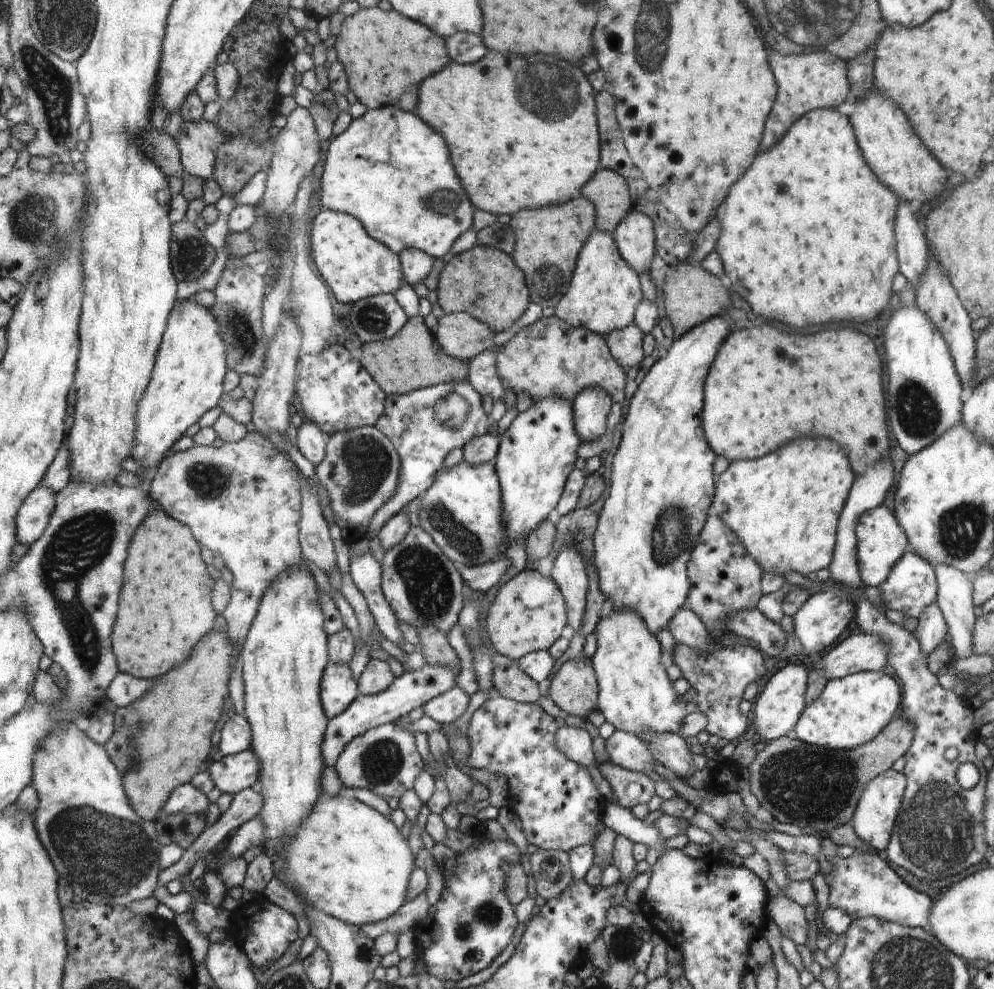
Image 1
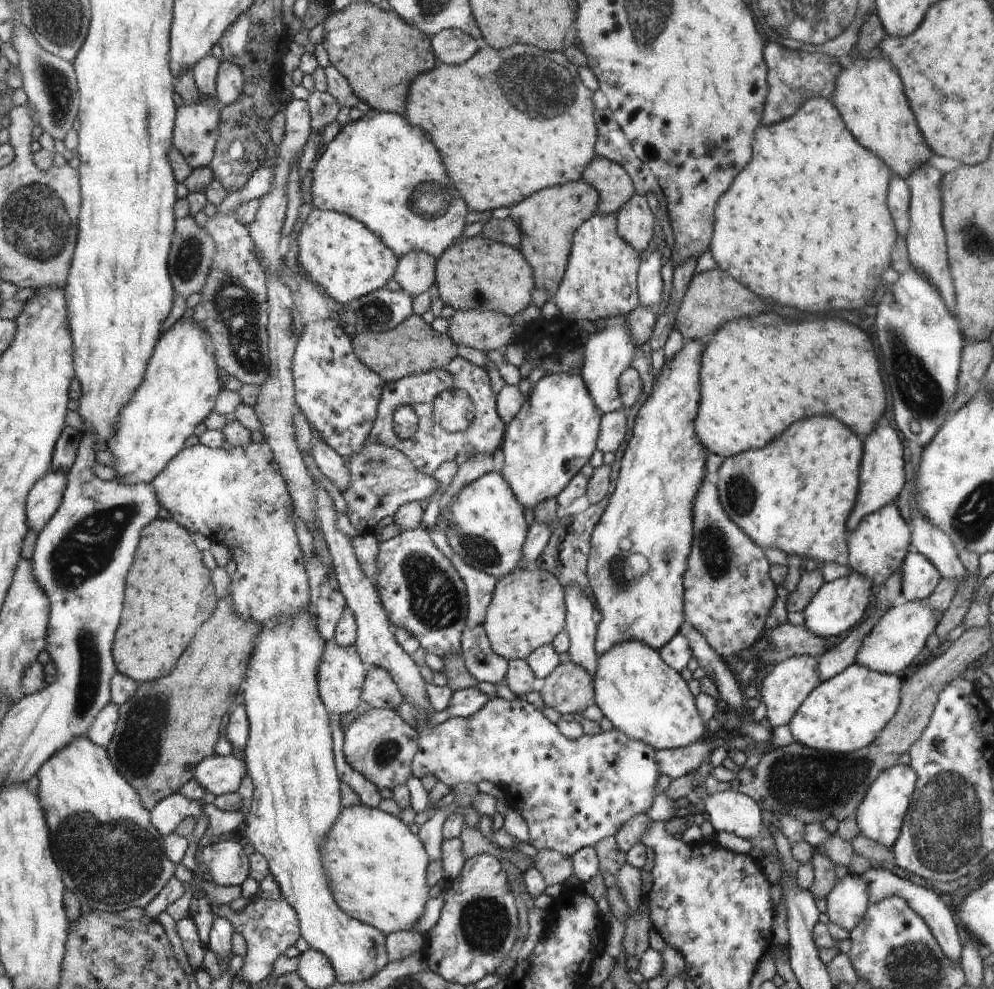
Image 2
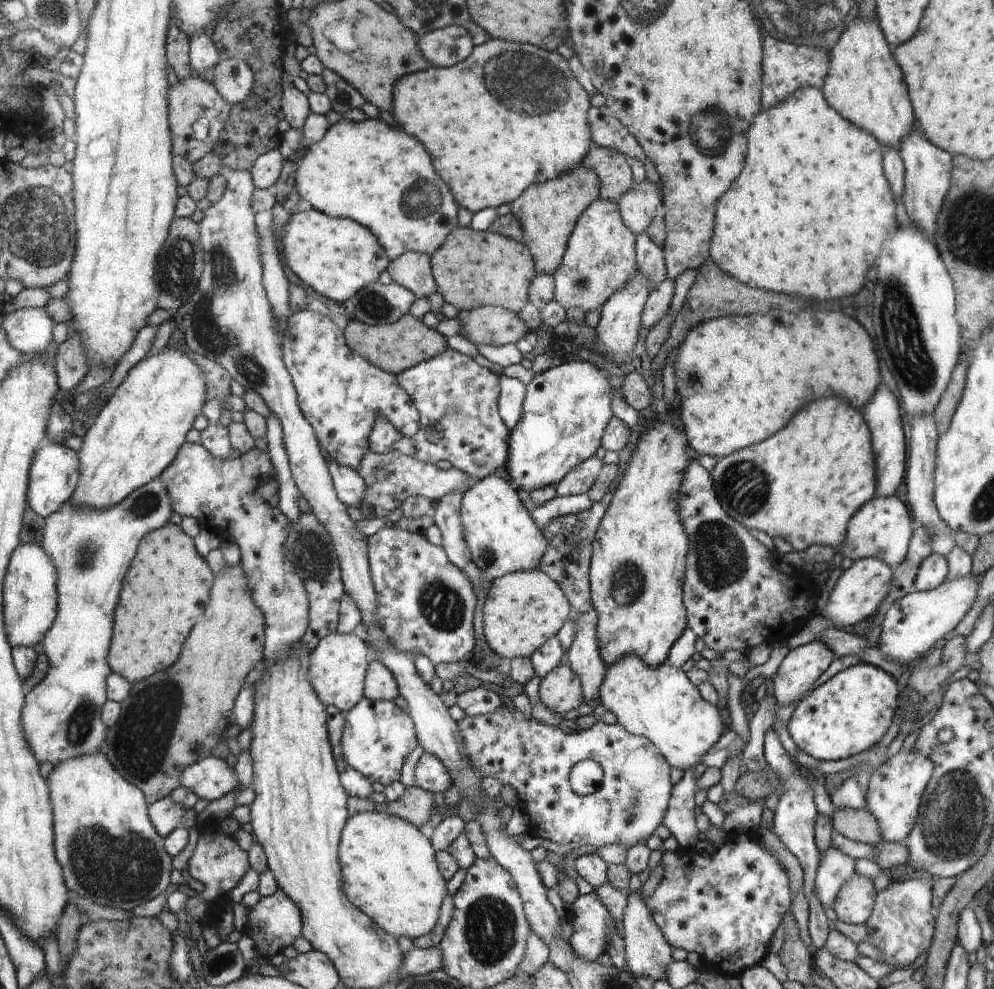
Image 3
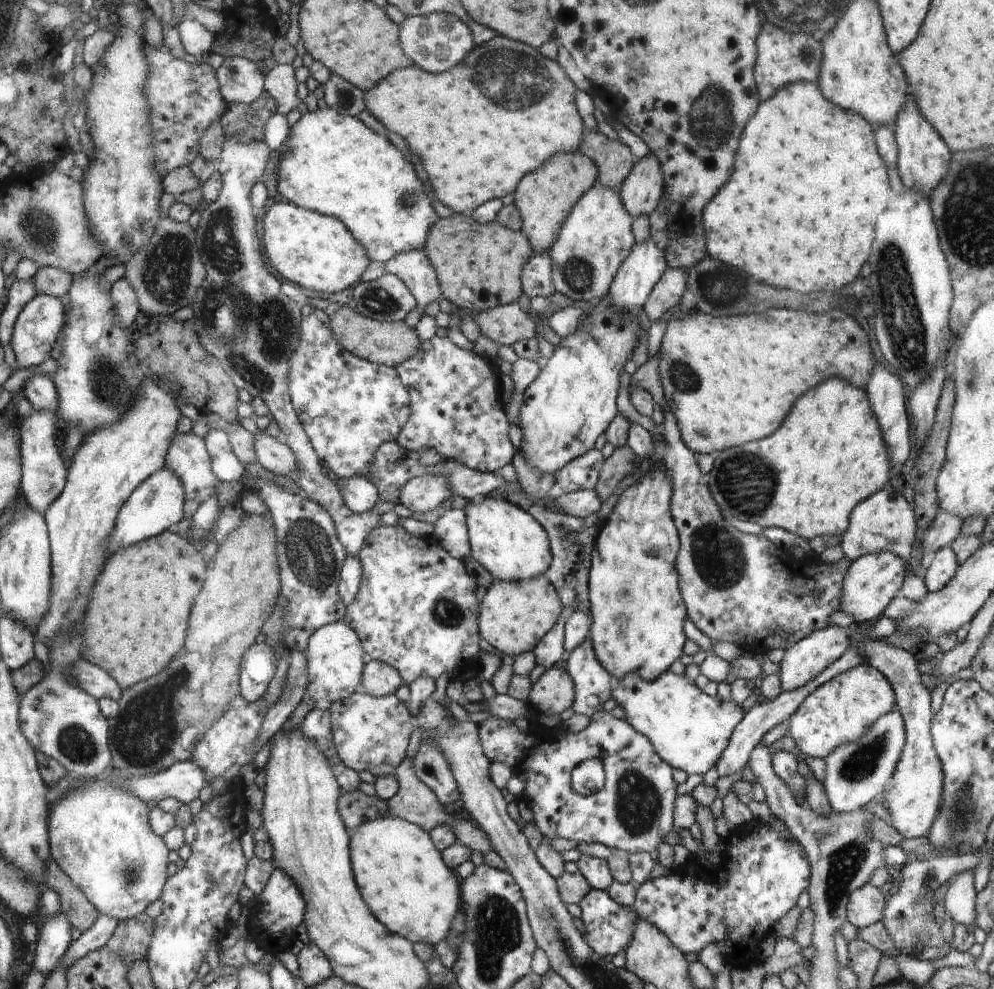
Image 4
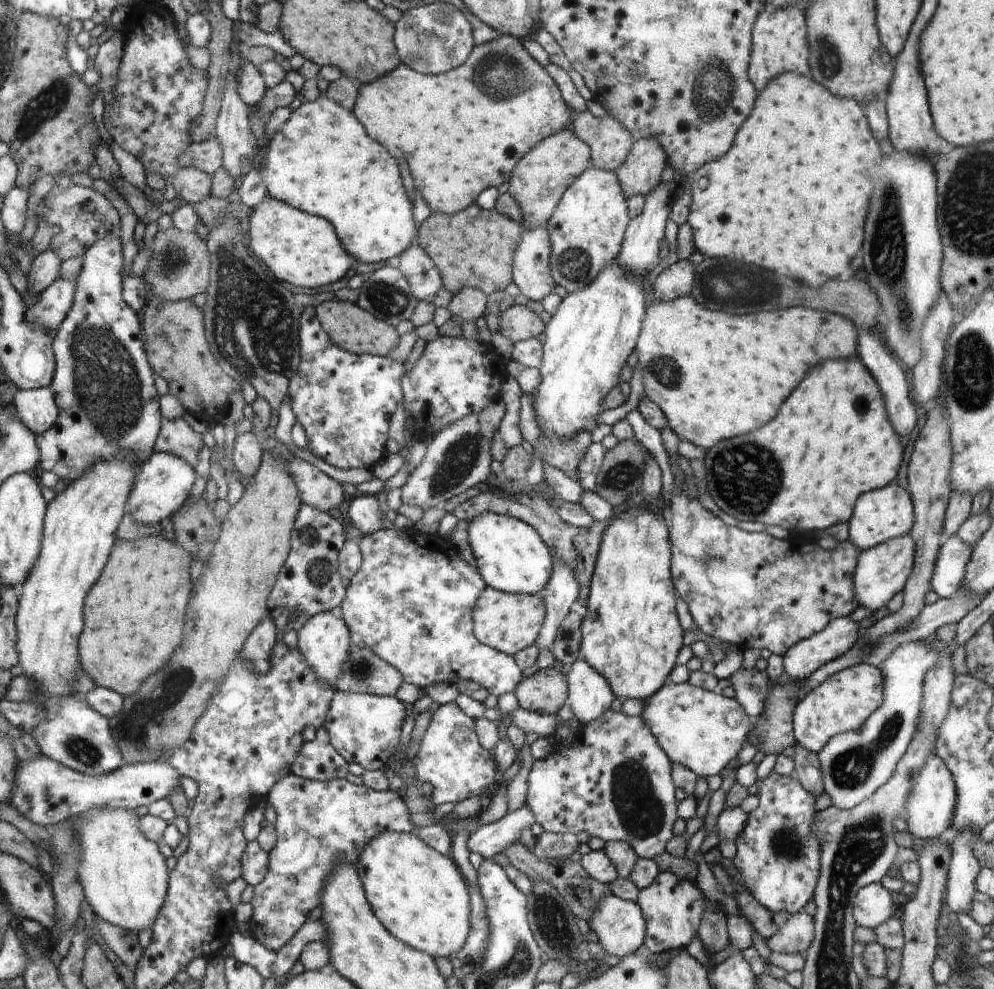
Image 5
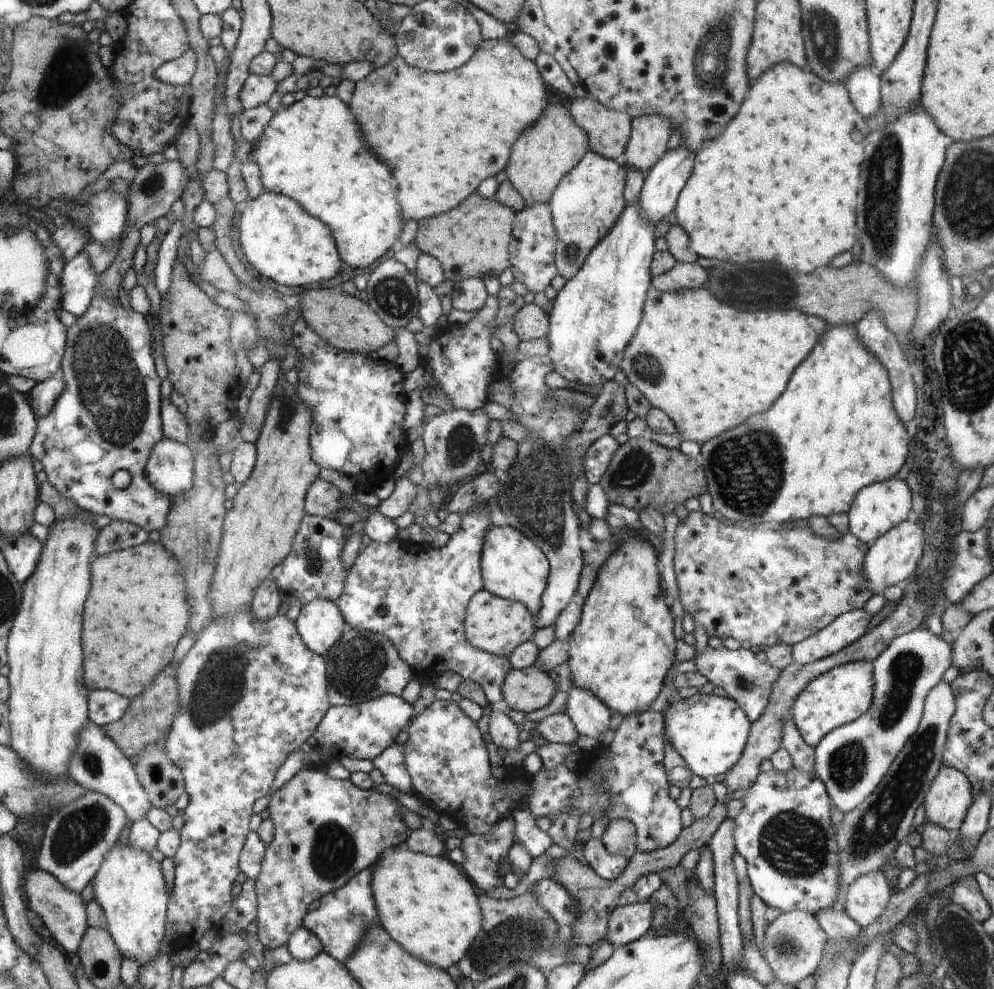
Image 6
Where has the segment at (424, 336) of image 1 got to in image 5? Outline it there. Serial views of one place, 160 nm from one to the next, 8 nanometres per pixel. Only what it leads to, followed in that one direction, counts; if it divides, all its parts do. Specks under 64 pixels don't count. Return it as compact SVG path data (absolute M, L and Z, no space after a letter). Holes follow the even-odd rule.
M334 298L322 302L316 306L315 310L318 320L332 341L352 354L386 357L391 350L398 346L399 335L396 327L390 326L390 323L370 314L356 303L348 304L348 301L339 301Z

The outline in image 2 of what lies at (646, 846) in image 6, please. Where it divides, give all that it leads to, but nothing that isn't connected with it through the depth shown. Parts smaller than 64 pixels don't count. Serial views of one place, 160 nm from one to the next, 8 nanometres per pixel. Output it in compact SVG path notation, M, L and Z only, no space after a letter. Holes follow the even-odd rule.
M497 696L486 701L479 711L476 711L472 716L450 717L448 720L435 725L426 725L420 729L420 748L412 762L412 774L421 779L429 775L435 776L440 782L444 782L446 786L460 785L462 783L475 784L483 780L494 782L502 788L508 790L508 804L524 817L529 828L528 842L539 850L552 849L562 854L565 857L571 857L577 850L585 847L594 847L600 840L607 836L612 836L622 826L622 824L634 814L645 813L652 804L656 788L656 781L660 771L658 770L656 750L649 744L642 741L631 739L629 735L625 735L622 731L612 729L610 731L601 731L596 735L582 735L578 740L568 740L562 733L559 732L556 723L552 723L542 711L537 709L531 702L520 698L514 700L504 700Z

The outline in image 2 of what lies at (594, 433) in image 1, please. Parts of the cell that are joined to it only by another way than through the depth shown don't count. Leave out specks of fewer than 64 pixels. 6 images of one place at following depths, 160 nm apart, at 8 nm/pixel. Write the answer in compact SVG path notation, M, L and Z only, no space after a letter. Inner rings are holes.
M626 315L612 317L607 320L604 330L592 333L584 344L585 360L580 376L586 383L590 398L601 414L623 408L621 403L620 376L629 368L631 358L636 351L633 339L625 325Z

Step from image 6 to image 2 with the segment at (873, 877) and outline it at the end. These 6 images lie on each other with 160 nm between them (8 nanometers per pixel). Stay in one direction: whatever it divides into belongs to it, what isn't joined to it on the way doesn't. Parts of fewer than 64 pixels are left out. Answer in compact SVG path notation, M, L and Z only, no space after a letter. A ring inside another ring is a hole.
M852 872L836 881L825 899L829 921L848 932L860 924L870 905L867 883Z

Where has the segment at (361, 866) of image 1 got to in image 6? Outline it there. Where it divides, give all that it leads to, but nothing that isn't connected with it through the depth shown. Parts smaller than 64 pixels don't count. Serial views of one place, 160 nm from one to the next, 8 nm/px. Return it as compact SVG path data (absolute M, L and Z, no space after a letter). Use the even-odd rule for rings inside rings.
M402 845L386 849L371 869L371 891L375 902L378 922L406 952L446 971L467 953L482 926L482 913L478 896L468 878L446 860L446 855L429 855L410 850Z

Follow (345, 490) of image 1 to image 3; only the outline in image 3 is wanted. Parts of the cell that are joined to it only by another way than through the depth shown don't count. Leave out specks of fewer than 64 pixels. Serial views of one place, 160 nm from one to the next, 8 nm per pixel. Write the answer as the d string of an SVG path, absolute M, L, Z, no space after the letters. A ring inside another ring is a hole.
M369 450L361 465L357 466L357 471L366 485L363 499L358 506L364 515L364 519L386 517L408 497L426 497L431 501L439 501L450 491L463 493L474 484L473 478L454 466L450 470L437 469L436 465L420 462L400 451L382 454Z

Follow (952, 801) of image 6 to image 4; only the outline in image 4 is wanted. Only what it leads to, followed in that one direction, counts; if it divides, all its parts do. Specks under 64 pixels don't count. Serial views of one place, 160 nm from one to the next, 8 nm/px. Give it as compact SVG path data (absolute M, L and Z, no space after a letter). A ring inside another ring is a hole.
M853 635L851 644L859 647L866 664L877 668L892 683L897 693L898 710L905 719L908 731L905 746L901 752L897 768L894 769L891 785L884 793L883 804L890 814L890 824L904 839L926 837L941 807L943 776L942 763L936 754L931 739L930 693L922 683L922 673L913 652L889 645L873 635Z

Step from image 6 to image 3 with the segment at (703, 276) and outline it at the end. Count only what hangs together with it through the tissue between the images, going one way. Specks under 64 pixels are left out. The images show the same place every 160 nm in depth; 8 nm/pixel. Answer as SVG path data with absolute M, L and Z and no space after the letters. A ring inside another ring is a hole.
M664 279L648 294L645 310L641 316L641 326L650 330L670 312L671 302L675 293L675 280Z

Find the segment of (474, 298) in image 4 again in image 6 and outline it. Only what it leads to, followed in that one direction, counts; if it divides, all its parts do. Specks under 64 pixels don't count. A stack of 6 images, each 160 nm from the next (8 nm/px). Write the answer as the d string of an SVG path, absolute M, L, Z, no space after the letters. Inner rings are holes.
M474 192L456 209L438 217L420 219L415 243L421 253L436 258L442 265L445 278L455 283L470 277L482 280L487 276L498 277L511 265L508 262L508 242L511 241L512 218L516 218L516 214L510 206Z

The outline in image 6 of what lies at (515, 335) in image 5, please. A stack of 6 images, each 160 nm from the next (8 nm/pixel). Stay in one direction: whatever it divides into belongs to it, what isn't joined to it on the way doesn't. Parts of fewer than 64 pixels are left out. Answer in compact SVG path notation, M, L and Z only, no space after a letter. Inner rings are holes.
M534 303L526 304L510 321L520 341L546 338L549 332L549 315Z

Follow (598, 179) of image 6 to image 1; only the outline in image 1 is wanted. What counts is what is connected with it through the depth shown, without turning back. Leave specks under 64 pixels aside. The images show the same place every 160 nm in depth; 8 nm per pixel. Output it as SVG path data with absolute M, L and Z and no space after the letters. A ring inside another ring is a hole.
M595 230L581 248L569 289L555 306L554 316L573 327L582 327L606 338L613 331L632 325L634 310L638 310L640 300L642 290L636 271L621 257L613 237Z

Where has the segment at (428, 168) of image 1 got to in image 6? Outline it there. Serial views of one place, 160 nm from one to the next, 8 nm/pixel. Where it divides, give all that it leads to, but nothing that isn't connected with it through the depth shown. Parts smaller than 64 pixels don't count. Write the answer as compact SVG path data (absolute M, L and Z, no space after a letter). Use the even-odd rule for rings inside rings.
M327 93L318 98L306 95L301 101L295 101L292 106L282 107L281 104L278 105L274 112L274 117L265 126L263 133L258 138L255 149L254 161L259 166L264 190L293 198L305 211L321 219L329 227L332 234L334 234L337 249L346 264L360 271L365 270L371 263L376 262L384 252L390 250L390 246L398 240L398 236L402 232L402 212L398 210L400 204L398 204L398 199L396 198L398 182L395 176L392 176L392 172L384 166L384 162L380 162L378 156L374 154L374 150L364 142L365 136L358 126L355 116L352 114L350 108L346 106L346 103L342 102L342 99L339 99L336 94L331 95Z

